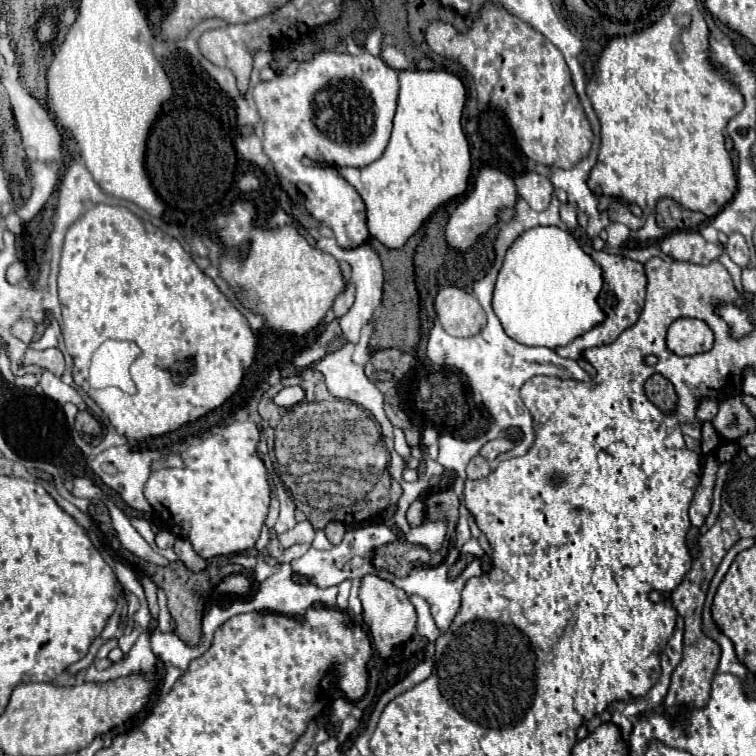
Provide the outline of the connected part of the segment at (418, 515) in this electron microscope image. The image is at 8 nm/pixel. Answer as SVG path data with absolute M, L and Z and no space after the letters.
M422 500L414 501L406 513L406 518L410 526L420 524L425 519L425 508Z

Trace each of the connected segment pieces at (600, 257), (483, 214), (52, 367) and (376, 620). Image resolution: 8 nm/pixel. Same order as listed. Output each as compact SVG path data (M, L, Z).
M592 252L590 256L600 264L600 268L604 272L604 288L600 292L600 306L606 312L606 320L600 326L596 326L590 332L586 332L584 336L578 336L576 340L572 340L568 346L556 348L556 354L562 356L562 358L578 360L582 356L582 352L588 350L588 348L612 344L626 328L630 328L638 320L638 316L640 316L642 308L644 308L648 278L646 278L646 270L644 270L642 262L630 260L626 256L608 254L608 252Z
M482 168L474 182L474 188L466 194L466 198L458 204L458 208L448 218L448 226L446 226L448 244L462 252L468 250L478 236L482 236L492 224L496 224L498 210L504 206L512 208L516 204L516 200L518 200L518 194L516 194L514 180L510 176L506 176L504 172L494 170L494 168Z
M48 348L48 350L42 350L42 352L36 352L36 350L28 350L26 356L24 356L24 364L36 364L36 366L42 366L46 370L50 370L54 376L62 376L64 370L66 370L66 364L64 364L64 356L58 348Z
M368 574L362 578L360 584L360 600L362 600L362 608L364 608L364 620L370 624L372 636L374 636L374 644L380 652L380 656L392 656L392 652L406 642L414 630L416 630L416 610L408 598L408 594L394 586L392 582L376 576L376 574Z

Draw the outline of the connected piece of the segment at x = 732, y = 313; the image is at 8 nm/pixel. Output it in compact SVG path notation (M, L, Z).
M724 306L724 308L720 308L720 316L728 322L728 326L732 330L732 336L736 336L736 338L740 338L740 336L744 336L744 334L748 334L752 330L750 318L748 318L744 308Z

